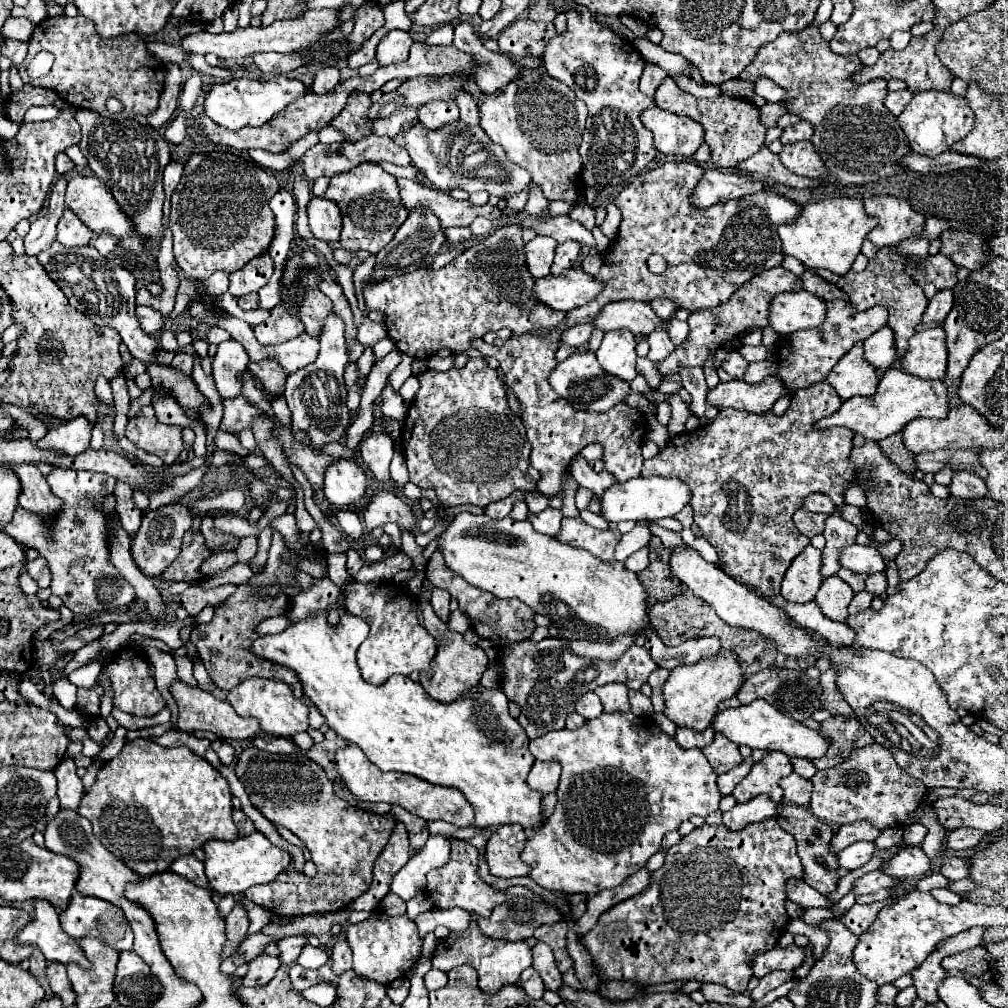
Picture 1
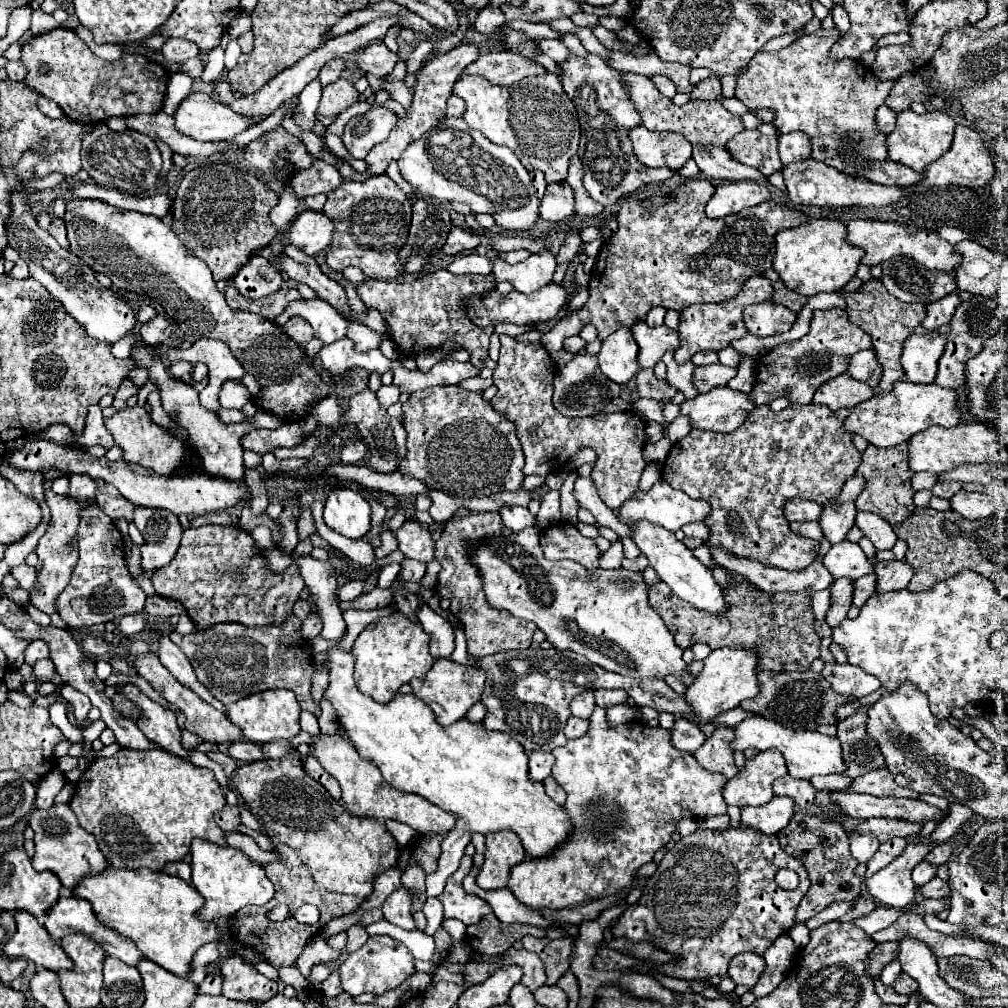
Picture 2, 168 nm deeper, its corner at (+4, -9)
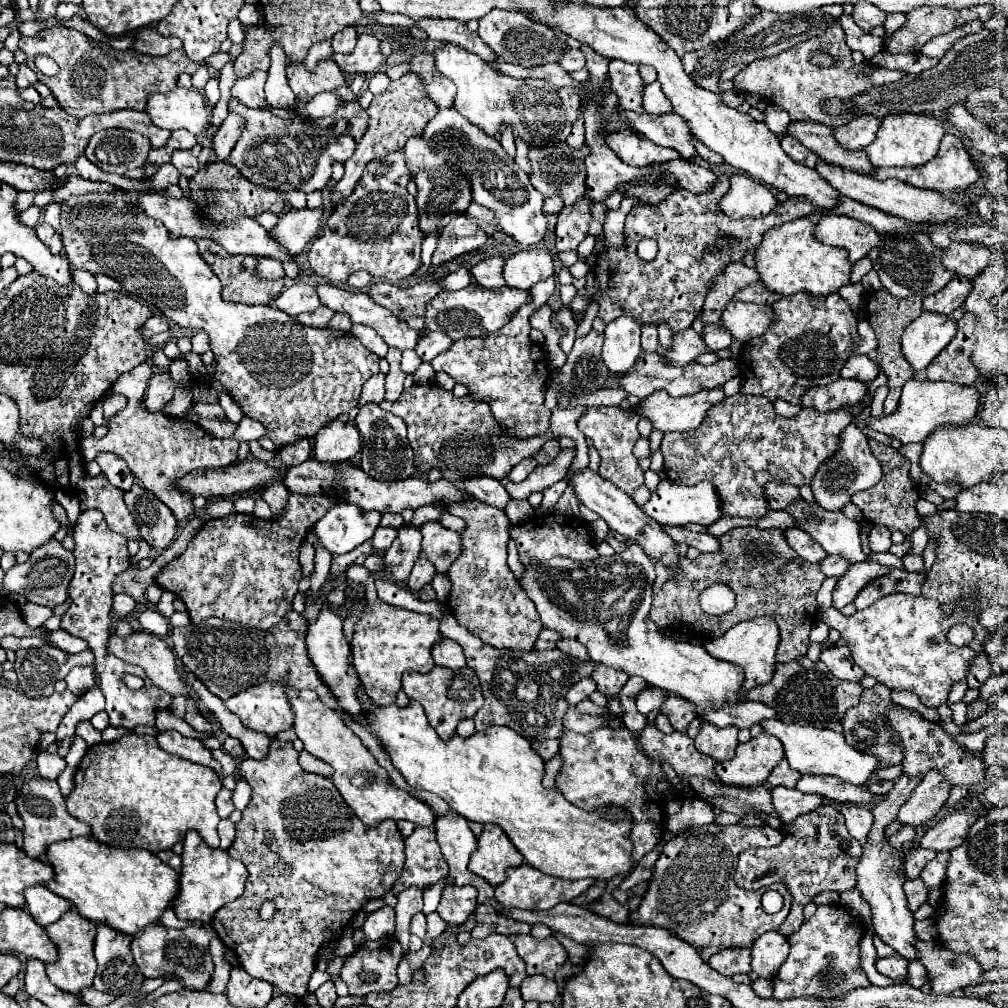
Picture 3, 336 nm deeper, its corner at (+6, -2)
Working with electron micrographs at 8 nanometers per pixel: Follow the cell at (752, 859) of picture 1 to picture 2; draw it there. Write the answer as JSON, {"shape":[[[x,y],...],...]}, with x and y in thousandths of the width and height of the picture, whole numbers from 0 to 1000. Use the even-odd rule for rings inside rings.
{"shape":[[[691,821],[688,827],[670,835],[670,841],[660,847],[650,867],[642,871],[638,881],[638,897],[644,901],[644,907],[638,913],[628,913],[626,901],[622,901],[610,917],[608,929],[616,927],[620,931],[628,931],[628,935],[648,935],[650,938],[656,938],[656,942],[664,942],[666,946],[672,946],[672,950],[678,950],[672,954],[672,958],[668,958],[668,962],[656,962],[662,968],[678,970],[684,974],[691,970],[705,970],[709,966],[721,968],[723,954],[729,946],[757,946],[773,927],[781,927],[787,921],[789,903],[801,881],[803,871],[797,855],[779,847],[771,829],[763,829],[747,821]],[[775,861],[783,861],[793,867],[793,879],[789,883],[775,883],[769,877],[769,867]]]}

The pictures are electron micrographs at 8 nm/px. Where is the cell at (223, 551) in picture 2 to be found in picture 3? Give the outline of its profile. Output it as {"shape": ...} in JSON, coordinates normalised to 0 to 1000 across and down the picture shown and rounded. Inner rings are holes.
{"shape":[[[289,489],[283,509],[273,517],[253,515],[253,511],[241,509],[207,515],[188,537],[184,549],[156,568],[154,578],[174,588],[186,600],[189,618],[217,612],[255,624],[269,624],[289,606],[291,590],[301,572],[297,543],[305,527],[332,499],[336,495]]]}

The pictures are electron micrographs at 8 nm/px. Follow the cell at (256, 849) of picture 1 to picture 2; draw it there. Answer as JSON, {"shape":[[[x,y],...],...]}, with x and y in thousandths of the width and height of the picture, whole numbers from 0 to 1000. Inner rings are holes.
{"shape":[[[191,833],[189,835],[189,861],[191,861],[191,879],[203,891],[203,897],[197,901],[197,913],[217,913],[229,911],[239,901],[247,897],[265,897],[271,891],[271,877],[263,869],[259,857],[253,857],[243,849],[239,843],[233,841],[219,841],[205,833]]]}

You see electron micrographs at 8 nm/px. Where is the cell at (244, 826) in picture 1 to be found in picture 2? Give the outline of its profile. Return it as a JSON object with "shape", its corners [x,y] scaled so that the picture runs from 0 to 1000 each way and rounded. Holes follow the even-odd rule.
{"shape":[[[221,800],[221,804],[217,804],[213,808],[213,815],[221,825],[233,825],[235,819],[239,817],[237,813],[237,802],[235,800]]]}

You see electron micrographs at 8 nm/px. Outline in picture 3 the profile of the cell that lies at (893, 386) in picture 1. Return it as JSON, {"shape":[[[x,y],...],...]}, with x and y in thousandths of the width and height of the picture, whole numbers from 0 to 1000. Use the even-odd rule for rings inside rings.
{"shape":[[[902,376],[896,382],[896,390],[890,406],[884,412],[874,412],[874,414],[862,412],[858,418],[858,424],[880,430],[882,434],[892,436],[894,439],[908,439],[908,438],[916,439],[920,432],[936,420],[943,420],[943,422],[961,420],[969,408],[969,402],[971,402],[971,390],[967,384],[957,384],[957,382],[939,380],[939,378]]]}

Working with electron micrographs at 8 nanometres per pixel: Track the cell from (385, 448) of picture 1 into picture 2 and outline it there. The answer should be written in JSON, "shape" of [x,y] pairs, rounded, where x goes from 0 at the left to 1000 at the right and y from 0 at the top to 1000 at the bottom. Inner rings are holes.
{"shape":[[[348,437],[344,440],[340,440],[338,446],[338,458],[340,460],[354,460],[354,456],[360,456],[364,450],[364,444],[358,437]],[[352,456],[352,458],[350,458]]]}

